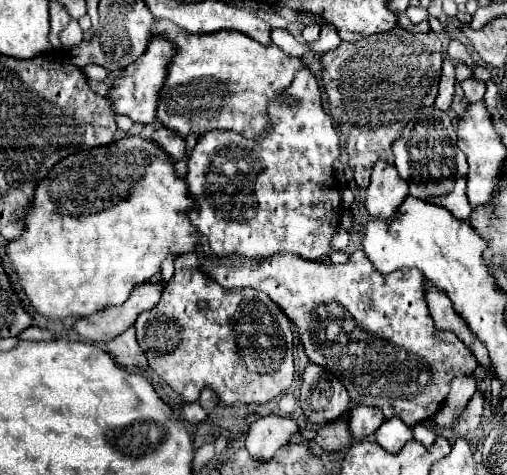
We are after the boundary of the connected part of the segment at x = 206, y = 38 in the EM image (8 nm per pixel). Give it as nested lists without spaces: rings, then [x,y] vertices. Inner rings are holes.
[[[155,21],[151,33],[161,33],[177,45],[165,89],[161,89],[157,117],[167,129],[175,129],[181,137],[189,131],[203,135],[213,129],[233,129],[247,139],[261,137],[269,123],[269,101],[283,97],[295,73],[307,67],[303,57],[291,57],[275,43],[263,45],[239,31],[223,29],[195,35],[179,29],[171,21]]]

